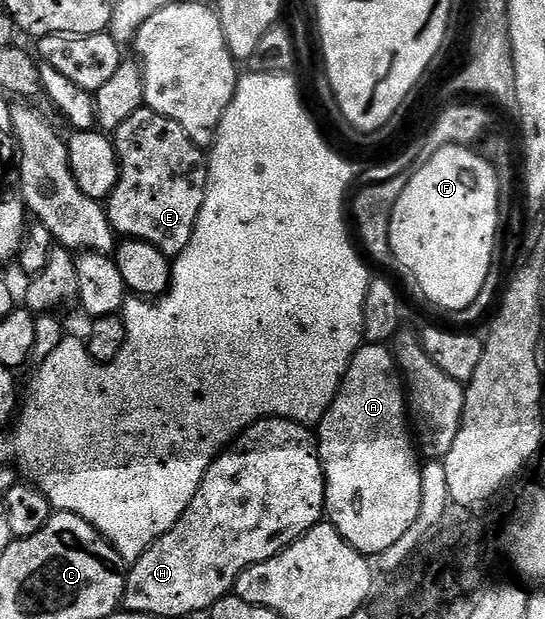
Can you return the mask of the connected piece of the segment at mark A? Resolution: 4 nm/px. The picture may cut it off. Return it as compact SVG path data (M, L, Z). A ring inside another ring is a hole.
M361 344L352 357L334 403L320 420L318 444L324 465L326 517L346 543L365 555L383 555L398 539L411 533L422 511L422 461L410 432L406 389L393 350L387 344Z

